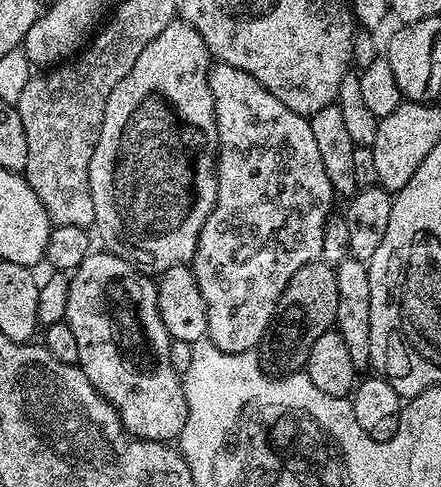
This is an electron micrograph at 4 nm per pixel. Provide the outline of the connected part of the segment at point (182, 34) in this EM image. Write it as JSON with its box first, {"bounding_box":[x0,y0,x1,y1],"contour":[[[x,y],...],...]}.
{"bounding_box":[90,21,218,277],"contour":[[[173,21],[142,49],[142,54],[138,56],[138,61],[134,61],[134,69],[114,85],[110,97],[106,101],[106,113],[102,117],[102,129],[94,149],[94,157],[90,157],[90,193],[94,197],[94,213],[96,221],[95,230],[100,230],[100,235],[104,238],[103,246],[108,254],[122,257],[131,267],[137,267],[145,275],[158,277],[166,269],[174,265],[191,264],[198,237],[202,233],[202,225],[206,223],[206,217],[216,204],[218,197],[218,181],[216,180],[216,156],[218,154],[218,133],[216,132],[216,114],[214,113],[214,97],[210,93],[208,84],[208,72],[210,70],[210,52],[208,46],[202,41],[202,37],[189,23],[183,21]]]}

